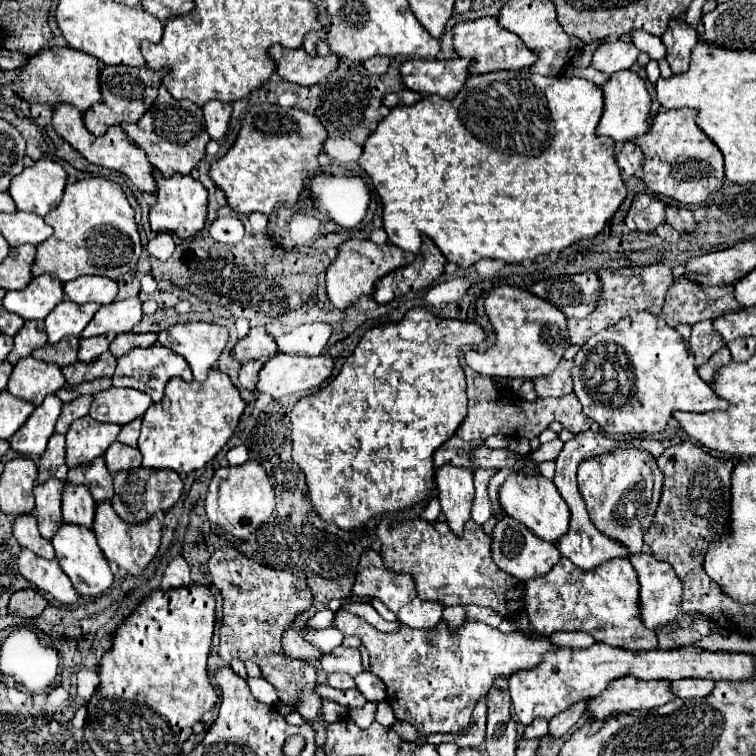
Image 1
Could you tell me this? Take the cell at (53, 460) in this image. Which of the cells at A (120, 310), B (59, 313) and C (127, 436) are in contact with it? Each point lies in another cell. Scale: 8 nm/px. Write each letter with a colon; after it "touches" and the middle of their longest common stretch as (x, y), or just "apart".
A: apart
B: apart
C: apart

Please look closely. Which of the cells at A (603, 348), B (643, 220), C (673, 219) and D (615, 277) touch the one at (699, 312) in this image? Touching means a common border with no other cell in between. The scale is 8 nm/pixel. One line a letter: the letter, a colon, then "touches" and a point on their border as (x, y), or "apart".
A: touches (665, 322)
B: apart
C: apart
D: touches (665, 296)

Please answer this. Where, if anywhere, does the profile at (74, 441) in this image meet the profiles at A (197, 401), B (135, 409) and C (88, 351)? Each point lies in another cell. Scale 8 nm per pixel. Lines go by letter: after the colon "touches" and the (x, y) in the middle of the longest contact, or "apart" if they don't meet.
A: apart
B: touches (104, 422)
C: apart

